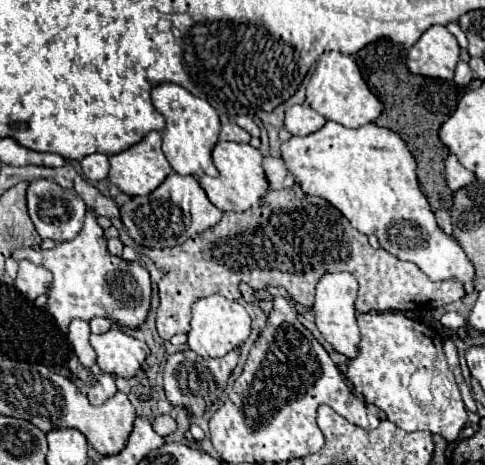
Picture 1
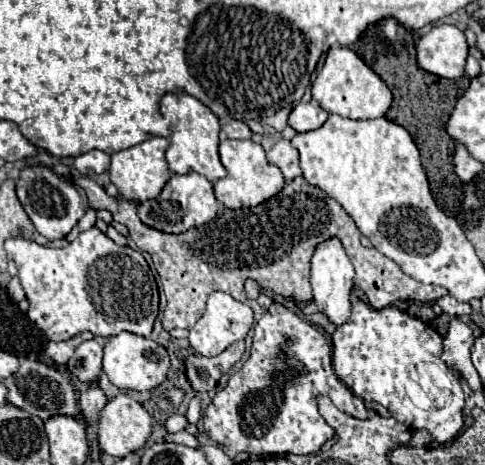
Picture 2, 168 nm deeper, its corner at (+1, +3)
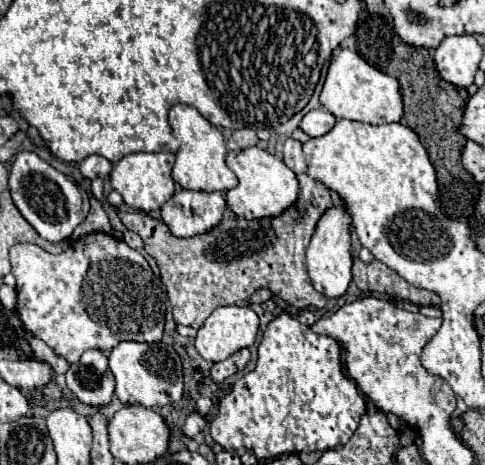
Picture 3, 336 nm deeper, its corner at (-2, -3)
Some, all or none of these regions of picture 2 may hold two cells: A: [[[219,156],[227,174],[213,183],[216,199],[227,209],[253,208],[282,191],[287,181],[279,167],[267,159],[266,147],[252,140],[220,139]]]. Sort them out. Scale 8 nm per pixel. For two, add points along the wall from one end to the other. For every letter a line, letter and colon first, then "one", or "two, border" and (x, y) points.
A: one

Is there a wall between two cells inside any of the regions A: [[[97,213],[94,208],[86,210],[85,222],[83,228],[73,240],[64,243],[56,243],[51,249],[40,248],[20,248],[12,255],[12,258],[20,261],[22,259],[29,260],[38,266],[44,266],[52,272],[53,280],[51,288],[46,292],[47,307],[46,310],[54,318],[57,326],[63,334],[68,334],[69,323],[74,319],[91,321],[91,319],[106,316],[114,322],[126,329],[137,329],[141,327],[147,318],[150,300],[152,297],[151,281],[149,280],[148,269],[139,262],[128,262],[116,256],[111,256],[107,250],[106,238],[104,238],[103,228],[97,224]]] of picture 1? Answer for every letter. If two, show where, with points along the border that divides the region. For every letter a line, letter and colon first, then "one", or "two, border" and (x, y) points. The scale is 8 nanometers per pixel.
A: one

